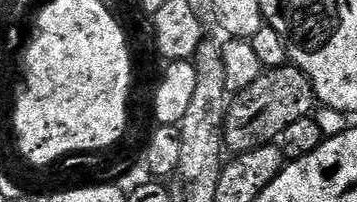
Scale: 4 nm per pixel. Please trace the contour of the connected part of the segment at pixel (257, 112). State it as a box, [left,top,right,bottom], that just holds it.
[224,65,315,153]

